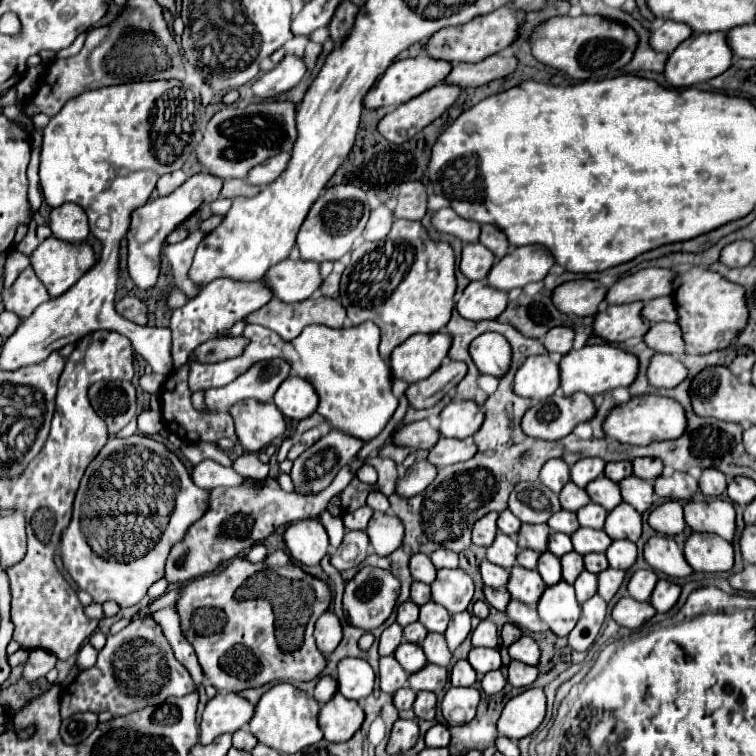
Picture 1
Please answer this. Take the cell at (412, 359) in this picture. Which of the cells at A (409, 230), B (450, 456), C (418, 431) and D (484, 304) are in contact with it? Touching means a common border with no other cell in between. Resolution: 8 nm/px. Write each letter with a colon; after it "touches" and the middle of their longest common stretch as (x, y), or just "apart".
A: touches (409, 337)
B: apart
C: apart
D: apart

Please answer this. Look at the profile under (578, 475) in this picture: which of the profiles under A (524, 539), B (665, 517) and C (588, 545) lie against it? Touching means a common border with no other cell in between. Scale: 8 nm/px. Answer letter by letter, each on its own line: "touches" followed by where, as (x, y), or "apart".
A: apart
B: apart
C: apart

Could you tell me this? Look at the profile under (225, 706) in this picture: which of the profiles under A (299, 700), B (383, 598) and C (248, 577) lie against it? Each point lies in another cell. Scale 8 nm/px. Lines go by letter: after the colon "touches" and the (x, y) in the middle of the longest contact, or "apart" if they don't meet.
A: touches (252, 715)
B: apart
C: touches (229, 691)

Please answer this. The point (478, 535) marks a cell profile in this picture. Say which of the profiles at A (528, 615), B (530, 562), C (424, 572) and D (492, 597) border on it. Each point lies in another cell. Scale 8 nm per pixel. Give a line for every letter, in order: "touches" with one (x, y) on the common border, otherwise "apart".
A: apart
B: apart
C: apart
D: apart

